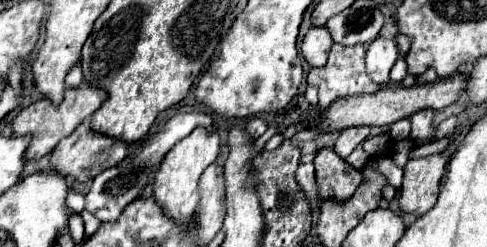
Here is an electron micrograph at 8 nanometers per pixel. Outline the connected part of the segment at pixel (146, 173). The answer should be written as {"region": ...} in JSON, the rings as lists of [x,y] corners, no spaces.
{"region":[[[191,111],[191,113],[177,113],[173,115],[165,127],[161,131],[157,131],[155,135],[149,135],[141,145],[139,149],[135,151],[135,155],[129,155],[125,157],[119,165],[111,167],[111,169],[105,169],[101,171],[93,183],[91,183],[91,189],[89,193],[85,195],[85,209],[95,215],[99,221],[117,221],[117,217],[121,215],[121,211],[131,203],[135,201],[141,191],[145,189],[145,185],[151,181],[151,177],[155,175],[155,171],[159,169],[161,161],[165,159],[165,155],[171,151],[171,147],[175,143],[179,143],[183,137],[187,137],[195,127],[211,127],[213,121],[209,115],[205,113],[197,113],[197,111]]]}

